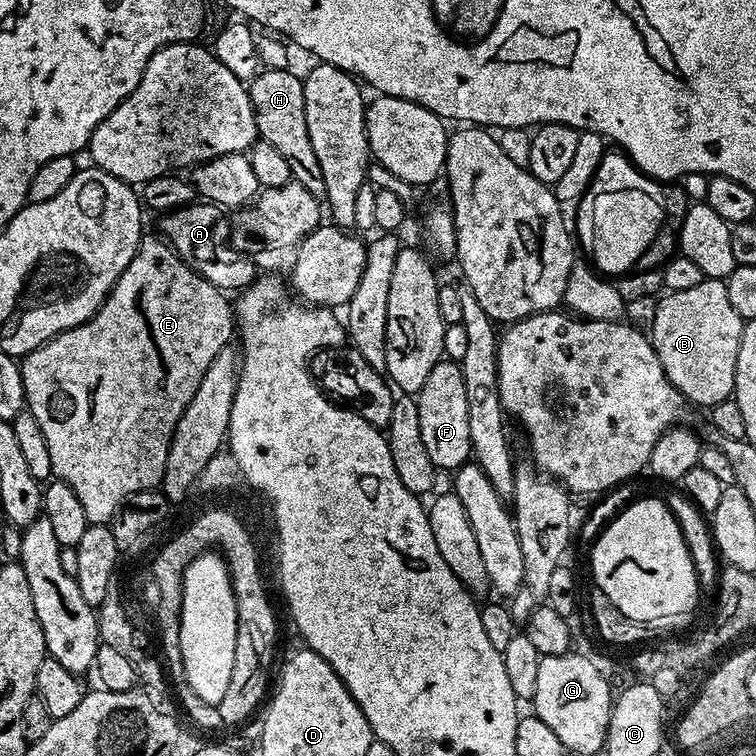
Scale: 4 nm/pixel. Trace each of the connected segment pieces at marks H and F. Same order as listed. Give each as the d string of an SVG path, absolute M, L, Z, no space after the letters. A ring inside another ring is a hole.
M264 68L247 85L248 97L254 106L254 118L259 139L275 146L282 158L286 158L292 171L293 181L301 183L310 194L323 198L326 194L326 178L322 178L322 166L310 146L310 130L306 130L306 106L304 105L304 82L292 70Z
M442 358L430 370L430 378L426 378L426 386L416 396L418 402L418 419L422 425L422 443L426 446L426 454L430 454L430 462L438 470L455 470L469 463L472 456L470 440L470 418L467 414L466 385L463 382L463 370L455 360Z

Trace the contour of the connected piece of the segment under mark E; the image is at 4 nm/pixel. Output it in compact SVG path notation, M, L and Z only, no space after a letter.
M145 235L130 266L122 270L118 282L110 290L110 294L104 299L98 311L82 326L58 334L44 347L34 350L19 361L26 410L34 414L38 426L42 426L46 447L50 450L53 477L66 482L66 486L70 486L70 490L78 494L78 502L82 502L82 510L86 510L89 525L107 525L130 494L155 489L163 481L168 443L172 440L172 431L176 429L178 418L182 418L190 398L194 398L194 390L198 390L202 374L210 370L210 362L214 362L220 349L229 347L231 340L228 339L234 336L234 308L230 300L228 304L228 300L229 297L225 293L210 282L206 282L206 278L198 275L186 262L182 262L182 258L172 249L171 244L165 242L159 235Z

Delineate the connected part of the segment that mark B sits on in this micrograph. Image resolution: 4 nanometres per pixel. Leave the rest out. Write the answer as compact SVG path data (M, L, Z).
M706 278L690 290L668 292L657 299L650 339L658 354L658 362L662 362L662 370L666 370L666 378L670 378L670 382L684 395L689 405L701 404L704 410L710 410L718 402L733 399L736 390L738 350L745 323L738 310L734 310L730 294L726 294L726 283L723 280Z

